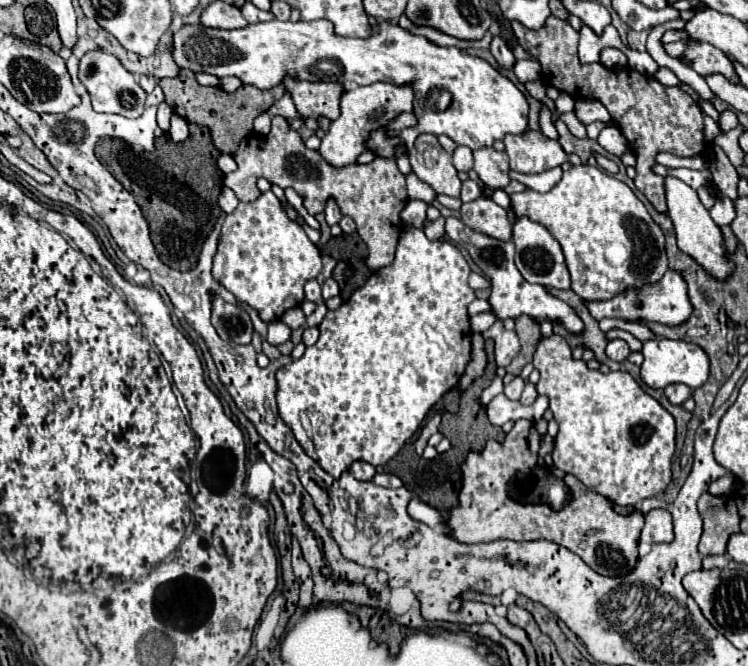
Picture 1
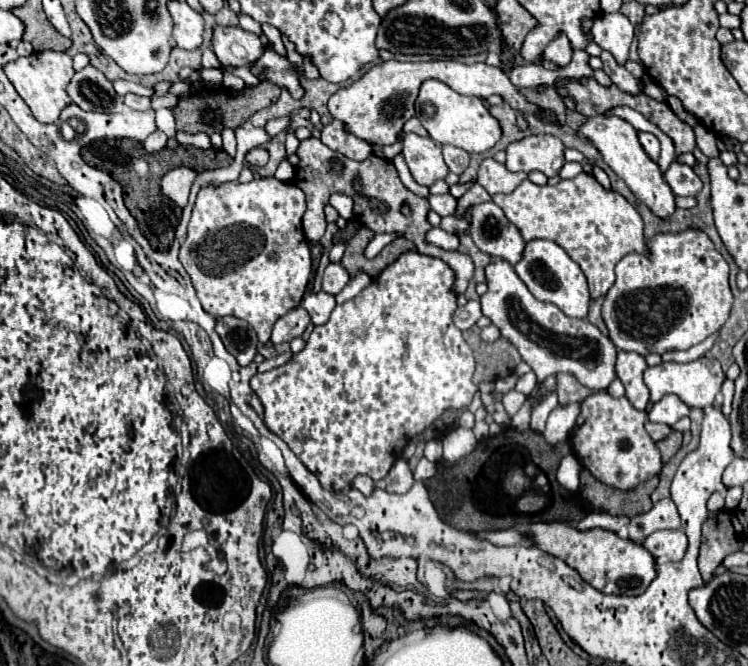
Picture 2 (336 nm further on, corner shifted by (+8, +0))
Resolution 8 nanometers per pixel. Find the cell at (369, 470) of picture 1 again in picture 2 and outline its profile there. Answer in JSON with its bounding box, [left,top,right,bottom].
[352,476,374,496]

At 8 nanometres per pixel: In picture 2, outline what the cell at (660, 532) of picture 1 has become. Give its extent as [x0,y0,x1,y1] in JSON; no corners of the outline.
[644,530,688,560]

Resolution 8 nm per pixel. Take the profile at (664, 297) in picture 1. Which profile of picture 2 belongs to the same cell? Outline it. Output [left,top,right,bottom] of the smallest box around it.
[602,228,732,356]

